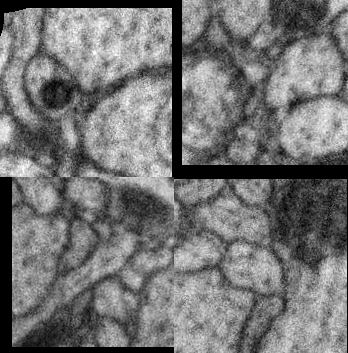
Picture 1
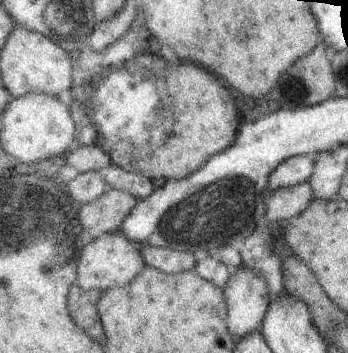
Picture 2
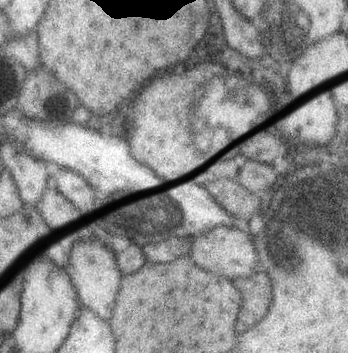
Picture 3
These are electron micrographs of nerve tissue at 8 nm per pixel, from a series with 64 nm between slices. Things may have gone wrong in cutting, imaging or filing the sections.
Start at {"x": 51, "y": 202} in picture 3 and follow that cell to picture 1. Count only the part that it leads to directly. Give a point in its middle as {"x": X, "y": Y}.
{"x": 86, "y": 193}

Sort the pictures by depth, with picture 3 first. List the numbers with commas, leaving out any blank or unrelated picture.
3, 2, 1

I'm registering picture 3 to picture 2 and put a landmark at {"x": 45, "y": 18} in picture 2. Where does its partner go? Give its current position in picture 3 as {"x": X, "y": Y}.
{"x": 311, "y": 31}

